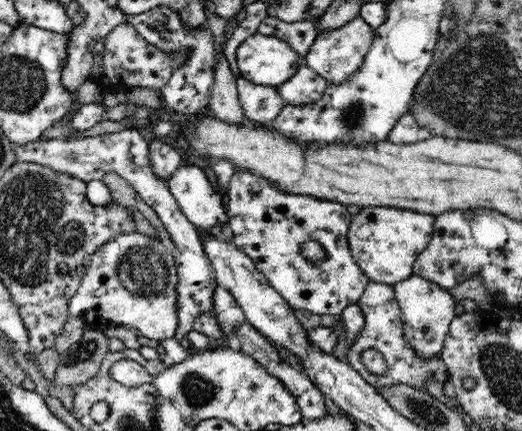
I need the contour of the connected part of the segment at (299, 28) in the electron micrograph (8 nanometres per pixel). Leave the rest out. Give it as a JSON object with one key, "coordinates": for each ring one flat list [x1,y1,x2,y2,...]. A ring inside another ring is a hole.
{"coordinates":[[266,16,265,20,259,24,257,32,265,36,276,36,279,40,286,42,302,60,307,56,318,34,314,21,290,23,270,16]]}

